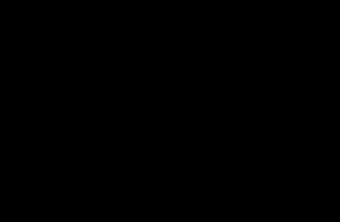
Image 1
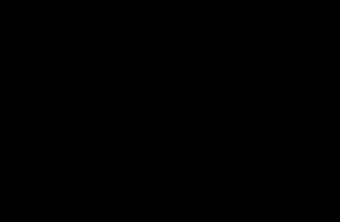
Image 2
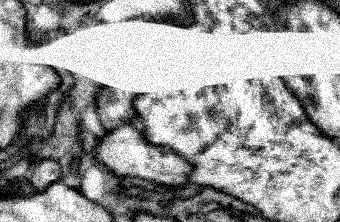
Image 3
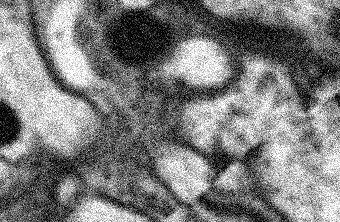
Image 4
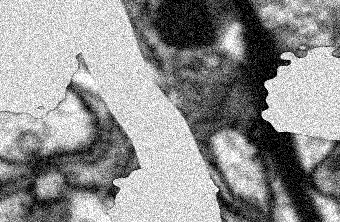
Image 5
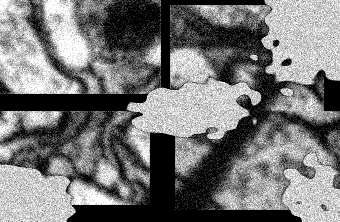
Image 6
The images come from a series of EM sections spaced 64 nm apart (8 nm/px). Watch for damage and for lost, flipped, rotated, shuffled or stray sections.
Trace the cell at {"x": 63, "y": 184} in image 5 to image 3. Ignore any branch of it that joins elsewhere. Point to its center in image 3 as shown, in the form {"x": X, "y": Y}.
{"x": 44, "y": 172}

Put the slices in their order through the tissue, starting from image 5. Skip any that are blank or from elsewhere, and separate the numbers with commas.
5, 4, 6, 3

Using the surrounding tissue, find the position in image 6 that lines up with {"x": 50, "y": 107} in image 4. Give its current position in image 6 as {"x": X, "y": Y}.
{"x": 46, "y": 89}

